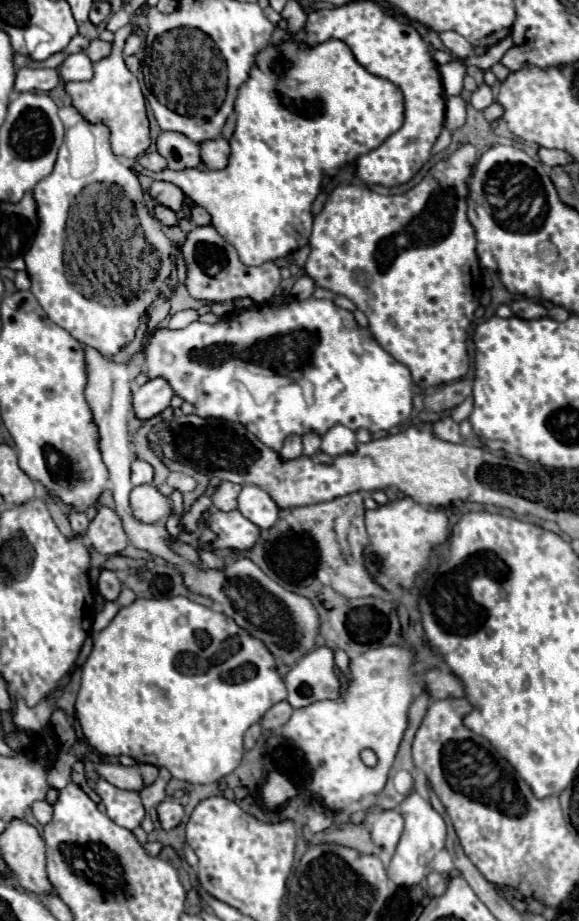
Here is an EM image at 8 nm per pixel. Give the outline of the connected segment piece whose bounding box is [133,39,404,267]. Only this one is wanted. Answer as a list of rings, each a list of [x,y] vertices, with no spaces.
[[[292,39],[280,45],[270,45],[256,57],[256,69],[252,69],[250,79],[240,87],[234,107],[238,121],[230,139],[232,151],[228,165],[224,169],[164,169],[154,173],[135,160],[133,170],[178,185],[190,201],[210,213],[212,225],[216,225],[220,237],[234,245],[240,261],[250,267],[282,259],[308,245],[312,231],[312,203],[320,191],[322,177],[334,175],[344,165],[354,163],[356,157],[380,147],[402,127],[404,121],[404,99],[400,89],[382,77],[370,75],[354,59],[350,47],[336,39],[314,47],[298,45]]]

